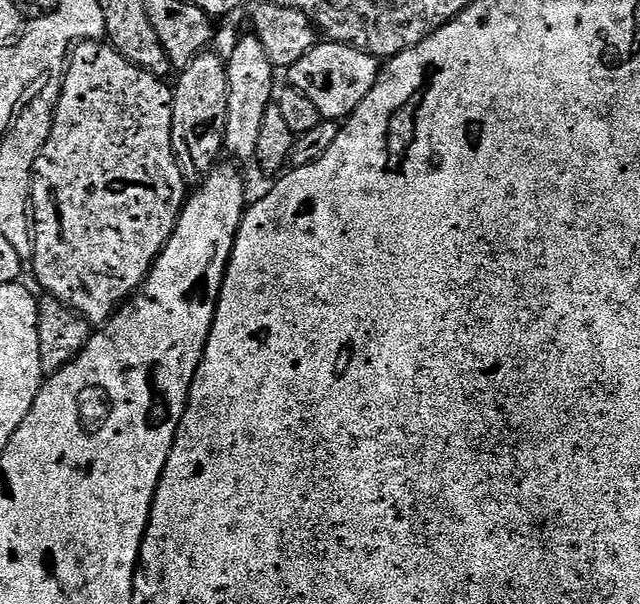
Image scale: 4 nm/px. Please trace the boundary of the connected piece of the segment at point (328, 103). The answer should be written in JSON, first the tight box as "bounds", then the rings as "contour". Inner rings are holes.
{"bounds":[288,43,379,122],"contour":[[[318,43],[288,70],[288,85],[307,97],[323,119],[341,122],[364,103],[364,95],[368,95],[378,81],[379,68],[379,58],[371,53],[341,43]]]}

